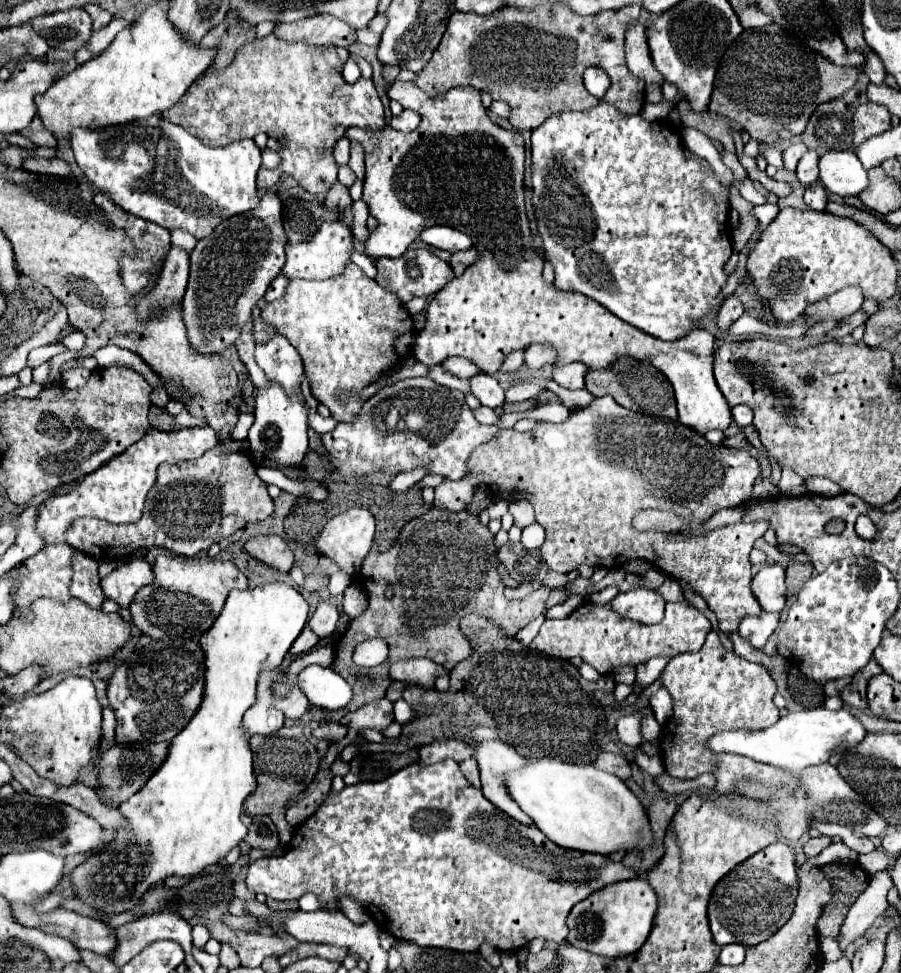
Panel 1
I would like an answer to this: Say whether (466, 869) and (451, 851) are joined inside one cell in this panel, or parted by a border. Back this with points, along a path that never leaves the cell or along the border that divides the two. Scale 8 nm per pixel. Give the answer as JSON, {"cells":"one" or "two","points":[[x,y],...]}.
{"cells":"one","points":[[463,855]]}

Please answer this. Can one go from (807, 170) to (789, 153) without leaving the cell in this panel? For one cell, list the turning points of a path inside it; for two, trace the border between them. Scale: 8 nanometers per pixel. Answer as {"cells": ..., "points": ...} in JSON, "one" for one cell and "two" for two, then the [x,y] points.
{"cells":"two","points":[[795,172],[798,162],[802,159],[802,156],[804,156],[804,154],[809,149]]}

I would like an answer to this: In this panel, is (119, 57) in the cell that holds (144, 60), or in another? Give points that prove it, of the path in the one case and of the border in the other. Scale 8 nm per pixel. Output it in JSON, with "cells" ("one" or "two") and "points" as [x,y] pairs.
{"cells":"one","points":[[132,59]]}

